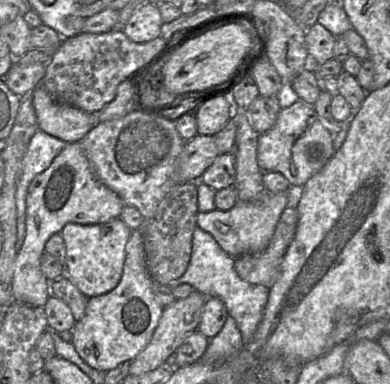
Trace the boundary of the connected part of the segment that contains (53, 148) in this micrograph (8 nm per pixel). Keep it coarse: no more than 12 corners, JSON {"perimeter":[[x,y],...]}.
{"perimeter":[[37,130],[28,145],[16,189],[17,242],[26,234],[31,181],[67,143]]}

